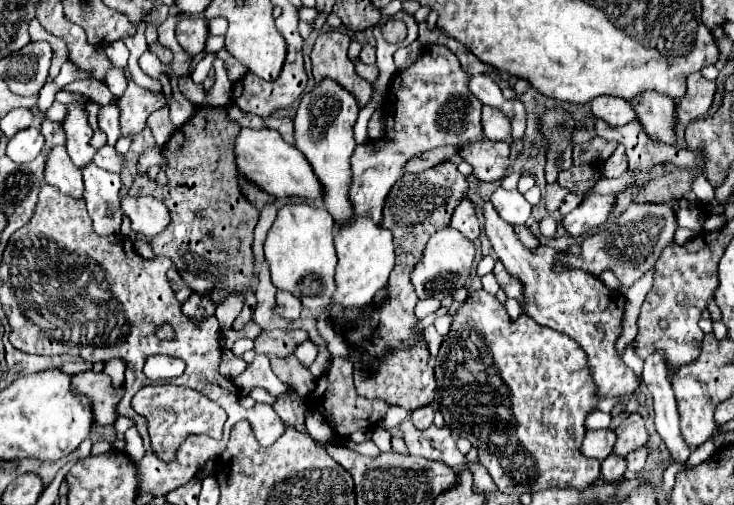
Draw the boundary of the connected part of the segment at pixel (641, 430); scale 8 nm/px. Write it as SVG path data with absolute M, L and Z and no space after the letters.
M632 413L616 429L616 435L618 435L618 441L614 445L614 453L618 453L618 455L628 455L630 451L646 445L650 439L650 433L644 425L644 417L640 413Z

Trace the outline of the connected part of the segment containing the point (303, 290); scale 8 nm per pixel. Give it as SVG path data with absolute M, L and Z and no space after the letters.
M296 203L278 211L274 225L268 231L264 243L264 257L270 265L272 283L278 289L290 291L300 303L312 311L322 311L332 303L336 289L336 249L334 249L334 219L322 205Z

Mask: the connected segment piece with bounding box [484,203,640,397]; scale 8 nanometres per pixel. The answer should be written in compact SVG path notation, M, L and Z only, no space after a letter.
M490 203L484 205L484 215L486 215L486 221L484 221L486 235L498 259L504 263L506 271L522 283L526 313L534 317L536 323L562 331L582 345L582 349L588 353L592 377L600 397L634 395L640 387L640 379L634 375L630 367L626 367L626 363L622 361L622 355L616 351L616 341L622 333L622 317L624 317L624 305L626 305L624 295L620 291L608 289L598 277L582 269L570 269L562 265L560 271L556 273L556 259L560 259L562 255L560 251L548 245L540 245L532 253L518 241L512 227L506 225L502 217L498 217L496 209Z

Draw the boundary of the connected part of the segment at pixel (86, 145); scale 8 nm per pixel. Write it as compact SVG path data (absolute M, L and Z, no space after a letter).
M72 103L68 105L68 115L64 121L64 131L66 131L66 149L76 167L86 167L92 163L96 149L90 147L92 139L92 129L86 121L86 111L84 103Z

